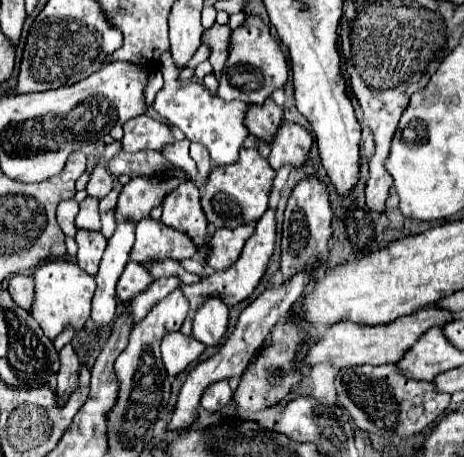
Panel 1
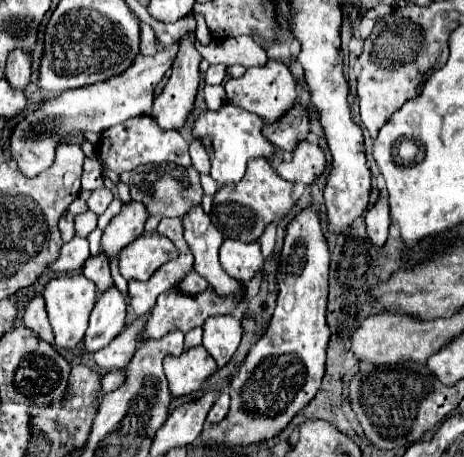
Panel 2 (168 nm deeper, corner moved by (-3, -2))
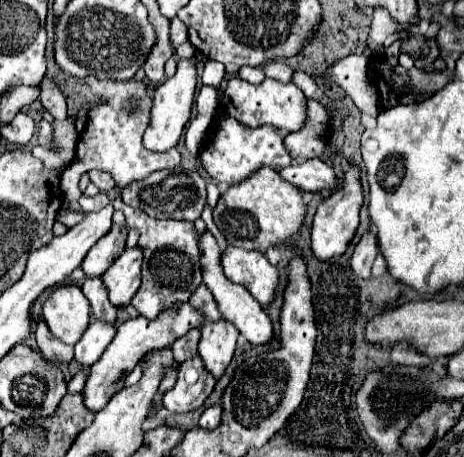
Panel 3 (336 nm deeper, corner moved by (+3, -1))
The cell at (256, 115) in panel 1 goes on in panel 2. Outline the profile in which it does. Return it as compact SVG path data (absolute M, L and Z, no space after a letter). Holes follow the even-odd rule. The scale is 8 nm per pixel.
M296 105L282 119L272 125L266 125L264 135L282 151L294 151L294 147L308 137L310 117L302 105Z

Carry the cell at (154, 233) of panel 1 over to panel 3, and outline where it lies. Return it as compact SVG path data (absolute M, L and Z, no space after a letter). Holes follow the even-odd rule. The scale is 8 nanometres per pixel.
M140 246L126 248L118 260L102 274L104 284L108 286L108 296L114 306L128 304L136 290L140 288L144 250Z

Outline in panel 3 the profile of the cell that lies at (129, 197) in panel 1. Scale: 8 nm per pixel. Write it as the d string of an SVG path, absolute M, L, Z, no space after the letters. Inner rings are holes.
M112 224L112 230L104 238L100 238L100 242L96 242L96 246L92 246L84 258L82 270L86 272L86 276L102 276L112 266L112 262L126 248L126 234L128 230Z

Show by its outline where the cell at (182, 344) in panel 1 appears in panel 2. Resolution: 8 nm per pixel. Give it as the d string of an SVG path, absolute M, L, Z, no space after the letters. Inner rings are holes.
M192 347L178 357L166 357L164 371L168 389L174 397L188 397L198 393L206 379L218 369L214 359L204 347Z

